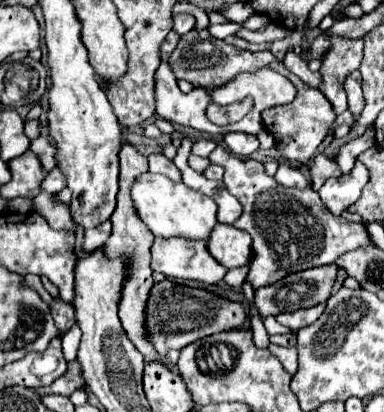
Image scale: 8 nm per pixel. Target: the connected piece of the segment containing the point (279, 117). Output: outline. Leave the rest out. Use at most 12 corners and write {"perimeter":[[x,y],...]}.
{"perimeter":[[281,61],[297,97],[261,113],[281,157],[307,165],[335,121],[327,97]]}

